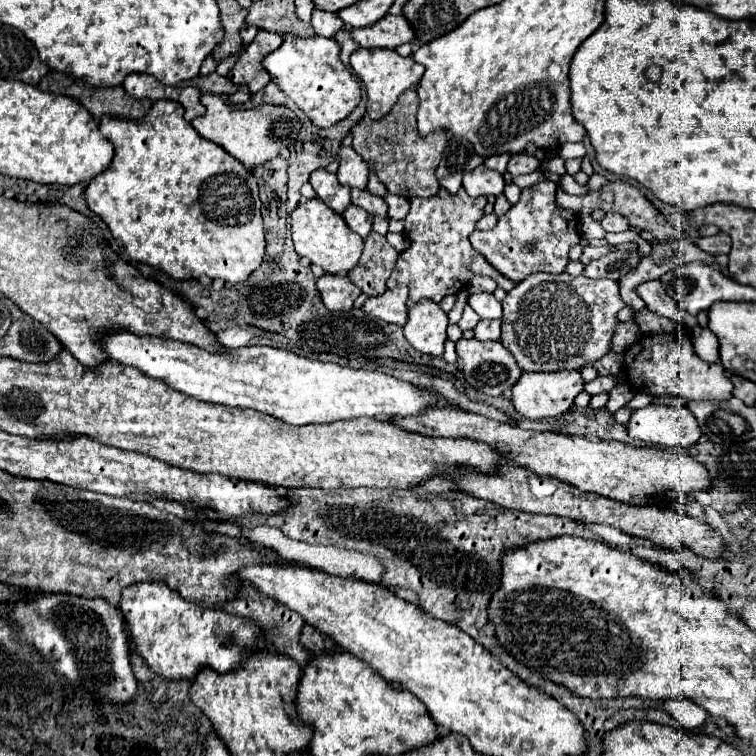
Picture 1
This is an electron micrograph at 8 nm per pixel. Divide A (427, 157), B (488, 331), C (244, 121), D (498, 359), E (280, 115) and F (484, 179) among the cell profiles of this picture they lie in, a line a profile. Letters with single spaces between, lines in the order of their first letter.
A
B
C E
D
F

